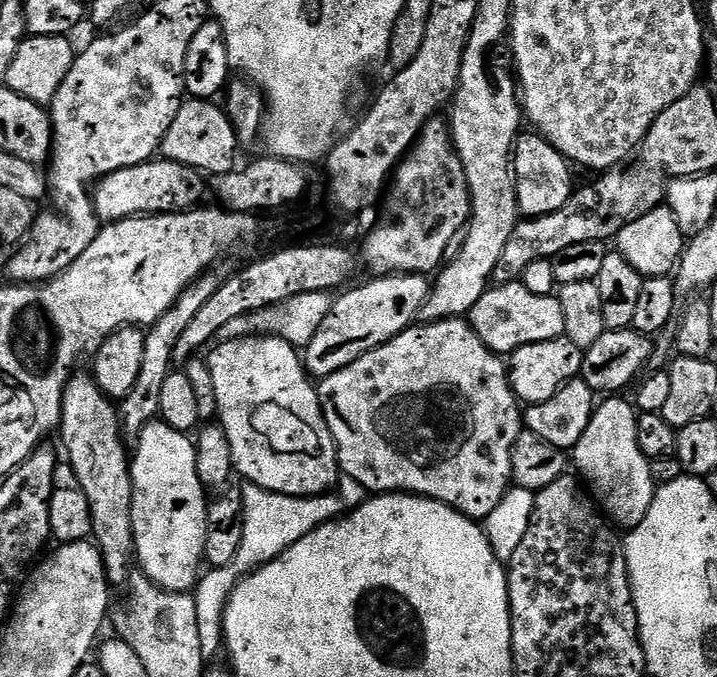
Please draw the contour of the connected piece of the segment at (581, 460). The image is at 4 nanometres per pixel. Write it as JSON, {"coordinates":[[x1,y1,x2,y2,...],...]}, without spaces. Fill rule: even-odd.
{"coordinates":[[604,398,601,404,599,401,593,407,592,417,575,448,571,449,570,456,576,459,575,471,585,481,589,480,586,488,599,511,610,520,612,516,611,523,617,529,631,530,640,525,652,505,654,483,650,462,638,446,637,409,629,401,628,405,620,399,624,398]]}

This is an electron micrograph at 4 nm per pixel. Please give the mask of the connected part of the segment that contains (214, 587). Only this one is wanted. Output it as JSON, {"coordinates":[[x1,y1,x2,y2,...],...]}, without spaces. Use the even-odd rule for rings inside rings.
{"coordinates":[[344,476,335,487,320,493,319,496,283,496,249,483,245,483,243,487,240,500,238,499,239,507,242,509,240,541,234,558,226,568,212,568,208,573,205,571,197,579,194,589,198,638,201,653,205,657,214,655,217,648,220,648,224,608,228,604,232,589,236,587,236,581,259,569,260,565,278,559,286,549,294,546,294,542,306,538,306,534,310,534,321,524,329,523,351,512,353,508,360,507,366,499,362,485,354,482,354,478,349,476]]}

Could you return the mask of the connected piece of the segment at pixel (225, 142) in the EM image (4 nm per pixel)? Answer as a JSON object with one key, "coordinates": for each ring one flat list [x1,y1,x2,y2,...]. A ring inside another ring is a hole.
{"coordinates":[[188,98,174,114,174,120,170,122,160,142,159,155,165,160,173,160,197,173,215,178,225,176,237,167,236,148,237,141,221,105,219,108,212,100]]}

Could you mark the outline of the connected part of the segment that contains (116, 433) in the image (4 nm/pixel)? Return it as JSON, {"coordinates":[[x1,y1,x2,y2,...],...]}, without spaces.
{"coordinates":[[76,374,69,379,64,388,59,428,64,448,68,451,67,463,71,464,88,503,88,517,92,520,90,536,98,549,107,579,113,585,123,585,130,576,128,560,130,564,130,553,133,551,130,460,126,452,124,456,124,448,120,445,122,429,117,409,91,375]]}

